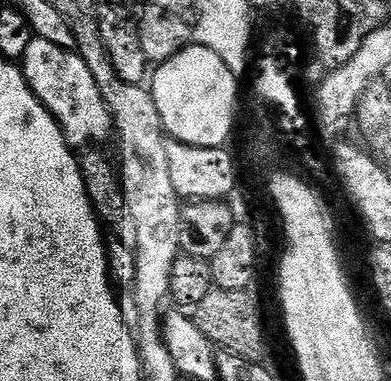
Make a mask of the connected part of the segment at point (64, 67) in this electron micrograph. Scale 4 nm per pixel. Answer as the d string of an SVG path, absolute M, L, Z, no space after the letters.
M33 38L22 59L22 71L29 90L39 98L42 106L46 106L46 110L50 110L73 150L80 150L91 140L113 139L110 110L98 90L98 82L94 82L86 62L82 62L76 51Z

